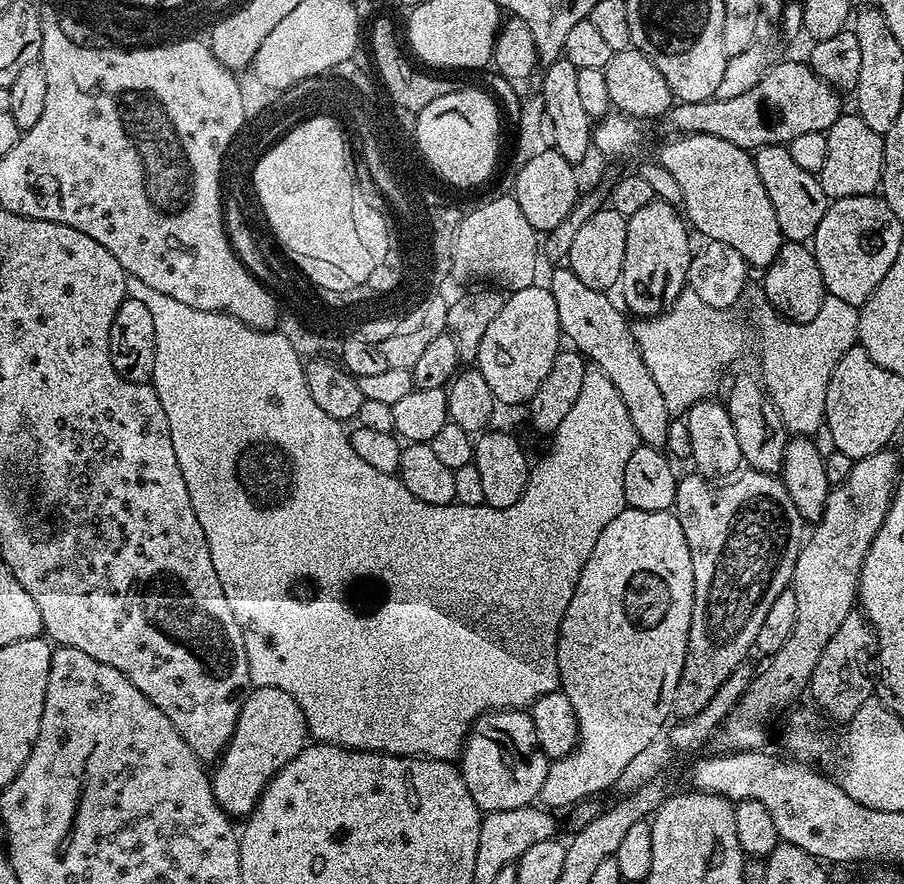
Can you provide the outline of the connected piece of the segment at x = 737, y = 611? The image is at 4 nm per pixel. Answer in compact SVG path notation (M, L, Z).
M744 470L732 478L737 480L721 488L707 484L703 475L691 475L681 475L677 479L674 505L678 522L682 522L682 534L686 534L686 546L690 546L690 562L694 566L694 606L686 662L682 666L682 678L678 678L678 690L674 690L672 707L673 713L680 718L698 714L734 669L747 661L744 659L748 651L753 651L758 630L774 598L778 598L778 594L792 583L794 566L806 539L806 522L798 514L794 502L790 502L790 494L786 494L786 486L779 475Z

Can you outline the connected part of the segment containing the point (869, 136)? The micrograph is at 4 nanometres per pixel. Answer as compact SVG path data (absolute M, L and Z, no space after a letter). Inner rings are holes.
M842 114L828 128L826 133L826 163L822 166L822 170L818 174L818 179L824 193L832 200L841 200L842 198L850 198L851 196L870 196L880 188L880 179L882 178L882 170L884 169L884 138L883 135L874 130L870 130L870 126L866 126L866 122L862 122L862 118L855 114Z

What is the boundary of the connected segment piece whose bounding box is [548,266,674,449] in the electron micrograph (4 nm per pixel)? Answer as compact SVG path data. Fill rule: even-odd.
M553 268L556 269L552 272L548 287L554 294L560 331L567 343L569 340L572 343L569 345L575 351L591 361L602 374L606 374L606 378L610 378L610 382L618 390L618 398L622 398L622 406L626 406L626 414L630 414L630 426L634 426L637 441L648 444L651 448L663 449L668 443L668 431L674 414L666 406L666 398L662 398L662 390L658 390L658 382L654 382L642 358L632 334L629 317L621 311L618 304L616 309L608 292L599 292L586 286L586 282L581 282L578 274L574 274L571 268Z

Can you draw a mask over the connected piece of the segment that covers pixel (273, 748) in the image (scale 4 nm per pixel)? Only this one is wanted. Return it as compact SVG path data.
M253 687L244 698L234 734L213 767L217 768L210 772L212 793L222 811L232 818L248 817L274 774L303 750L308 739L308 723L298 702L294 702L286 690Z

